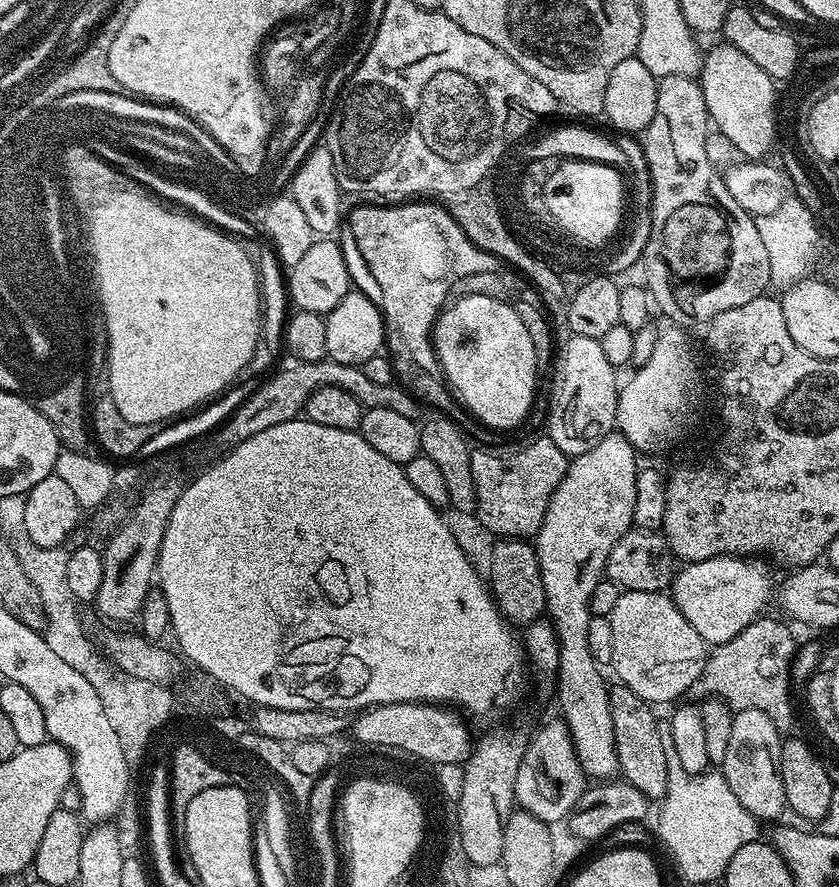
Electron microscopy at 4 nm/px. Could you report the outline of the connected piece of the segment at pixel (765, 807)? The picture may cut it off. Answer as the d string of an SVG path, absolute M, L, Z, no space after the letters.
M742 710L733 715L722 773L735 797L760 822L776 820L786 812L786 794L780 773L781 743L781 729L776 728L762 710Z

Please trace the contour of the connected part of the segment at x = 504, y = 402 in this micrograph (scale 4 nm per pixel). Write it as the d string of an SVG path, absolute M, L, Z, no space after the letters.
M482 294L453 299L432 325L432 347L436 349L436 359L440 361L453 393L465 409L471 415L473 412L486 427L516 428L527 418L538 379L536 355L534 342L530 342L530 334L511 303L486 298Z

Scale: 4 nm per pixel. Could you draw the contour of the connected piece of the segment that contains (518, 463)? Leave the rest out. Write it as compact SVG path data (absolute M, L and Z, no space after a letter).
M547 438L526 445L521 452L508 452L505 456L499 456L496 452L473 451L475 519L480 519L481 526L493 532L496 538L535 537L548 509L548 499L562 482L569 463L569 457Z

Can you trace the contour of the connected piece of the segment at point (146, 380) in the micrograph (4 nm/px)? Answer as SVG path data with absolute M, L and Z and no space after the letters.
M117 191L108 199L103 199L100 203L98 218L94 224L94 230L99 232L99 253L102 255L104 300L108 310L106 327L111 328L110 368L106 372L106 378L108 378L108 388L112 391L112 404L120 411L117 412L119 419L128 424L160 426L173 418L183 417L185 414L191 413L197 406L219 397L231 385L228 383L235 376L239 377L243 373L245 366L254 354L255 344L259 340L260 282L256 275L256 265L248 257L245 245L239 239L229 236L228 233L204 223L203 220L183 210L175 212L172 206L161 202L155 195L149 194L147 191L136 191L140 192Z

